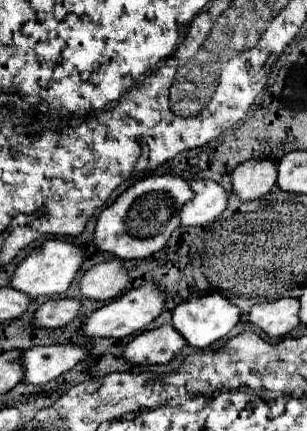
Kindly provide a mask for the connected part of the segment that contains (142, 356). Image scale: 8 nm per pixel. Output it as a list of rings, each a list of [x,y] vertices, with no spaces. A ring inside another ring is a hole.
[[[163,325],[159,329],[143,331],[133,337],[123,349],[123,359],[133,365],[167,363],[175,353],[179,353],[183,345],[185,341],[181,339],[181,335],[177,335],[171,325]]]

